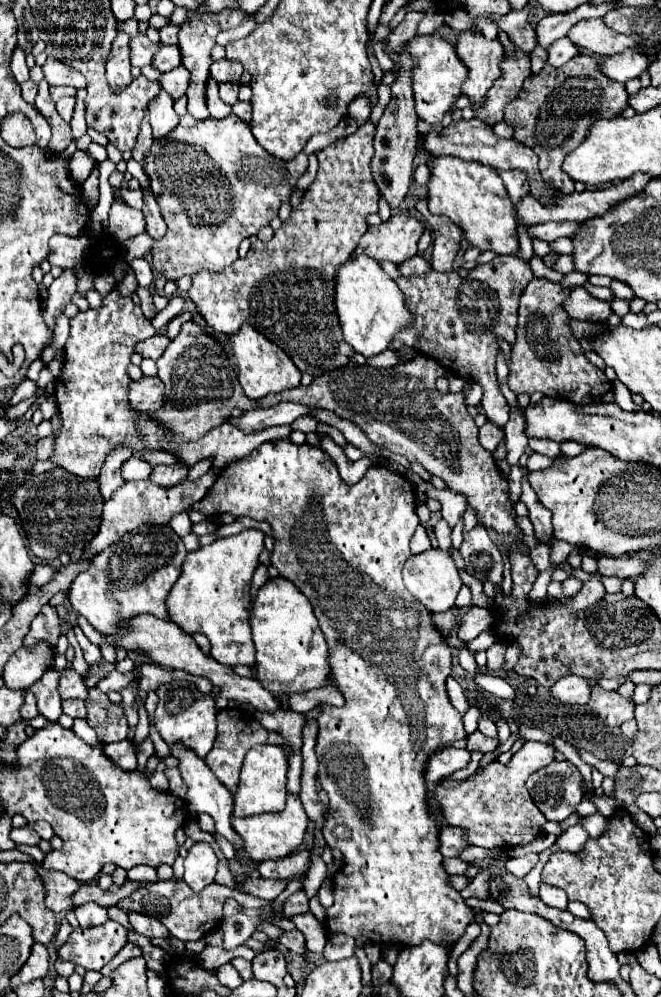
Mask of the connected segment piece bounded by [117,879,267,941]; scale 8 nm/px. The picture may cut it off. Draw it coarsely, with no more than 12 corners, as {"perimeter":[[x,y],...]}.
{"perimeter":[[183,881],[143,885],[123,911],[155,917],[181,941],[217,929],[223,903],[263,899],[217,885],[199,893]]}

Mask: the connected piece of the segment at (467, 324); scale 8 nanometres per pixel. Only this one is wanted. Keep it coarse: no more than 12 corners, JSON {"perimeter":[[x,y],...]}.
{"perimeter":[[515,255],[461,277],[397,277],[415,325],[391,341],[485,389],[487,421],[509,405],[495,355],[515,341],[533,273]]}

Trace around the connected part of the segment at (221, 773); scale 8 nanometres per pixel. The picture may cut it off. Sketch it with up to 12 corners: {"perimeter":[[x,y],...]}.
{"perimeter":[[237,711],[217,715],[217,739],[205,763],[237,789],[245,753],[257,743],[287,741],[255,717]]}

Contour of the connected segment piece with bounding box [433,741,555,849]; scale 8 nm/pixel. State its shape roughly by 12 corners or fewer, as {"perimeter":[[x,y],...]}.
{"perimeter":[[527,741],[507,765],[441,781],[443,823],[467,843],[511,849],[547,819],[525,781],[555,761]]}

